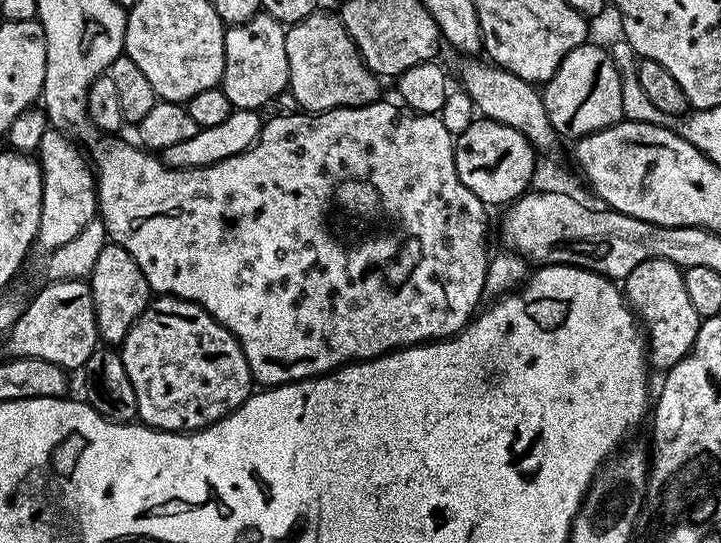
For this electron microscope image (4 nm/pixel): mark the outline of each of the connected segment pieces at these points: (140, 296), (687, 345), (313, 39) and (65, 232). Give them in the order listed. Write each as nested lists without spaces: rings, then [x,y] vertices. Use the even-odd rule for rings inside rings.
[[[105,243],[102,254],[98,254],[98,262],[94,262],[90,287],[97,337],[108,346],[123,344],[130,326],[134,326],[136,319],[148,309],[153,295],[152,287],[146,282],[138,262],[134,262],[134,258],[130,258],[130,254],[122,250],[122,246]]]
[[[643,260],[622,281],[622,292],[646,329],[646,352],[653,369],[667,370],[692,350],[702,317],[686,290],[684,273],[669,260]]]
[[[317,10],[306,19],[291,25],[285,31],[286,62],[288,63],[288,88],[290,96],[296,99],[295,107],[305,113],[329,112],[335,108],[361,108],[367,104],[375,104],[381,99],[381,81],[366,66],[360,52],[354,46],[346,26],[340,21],[339,15],[332,16],[325,10]]]
[[[49,126],[42,134],[38,159],[42,174],[42,222],[38,226],[36,244],[44,247],[45,253],[70,242],[97,215],[96,178],[87,155],[79,152],[71,136]]]

